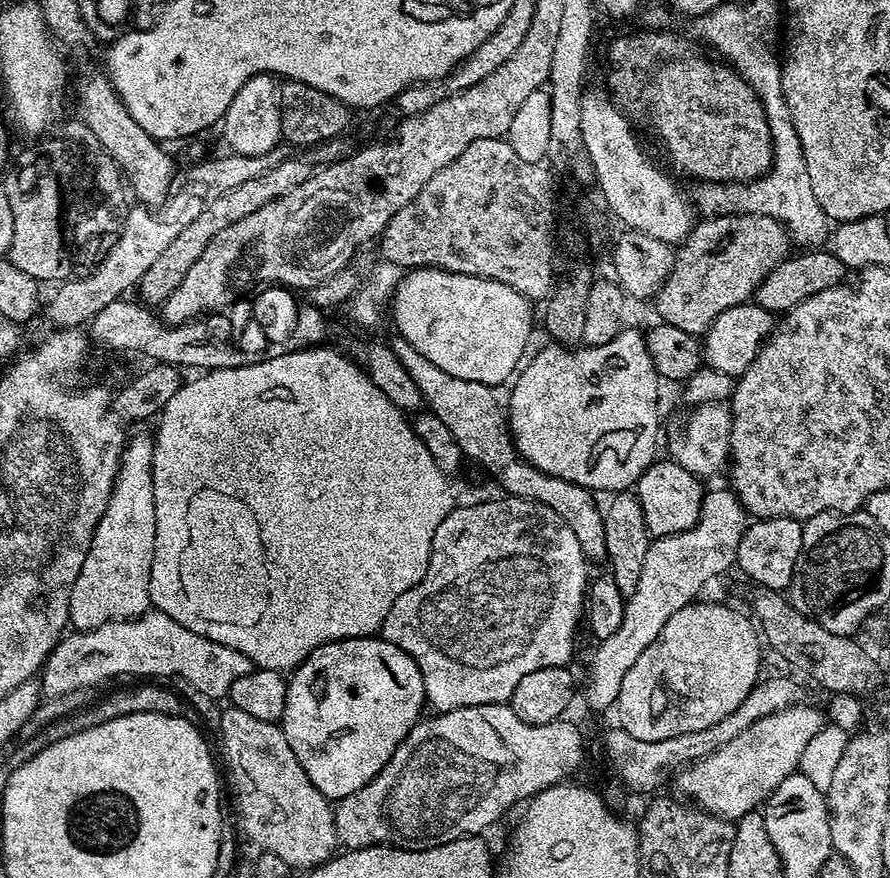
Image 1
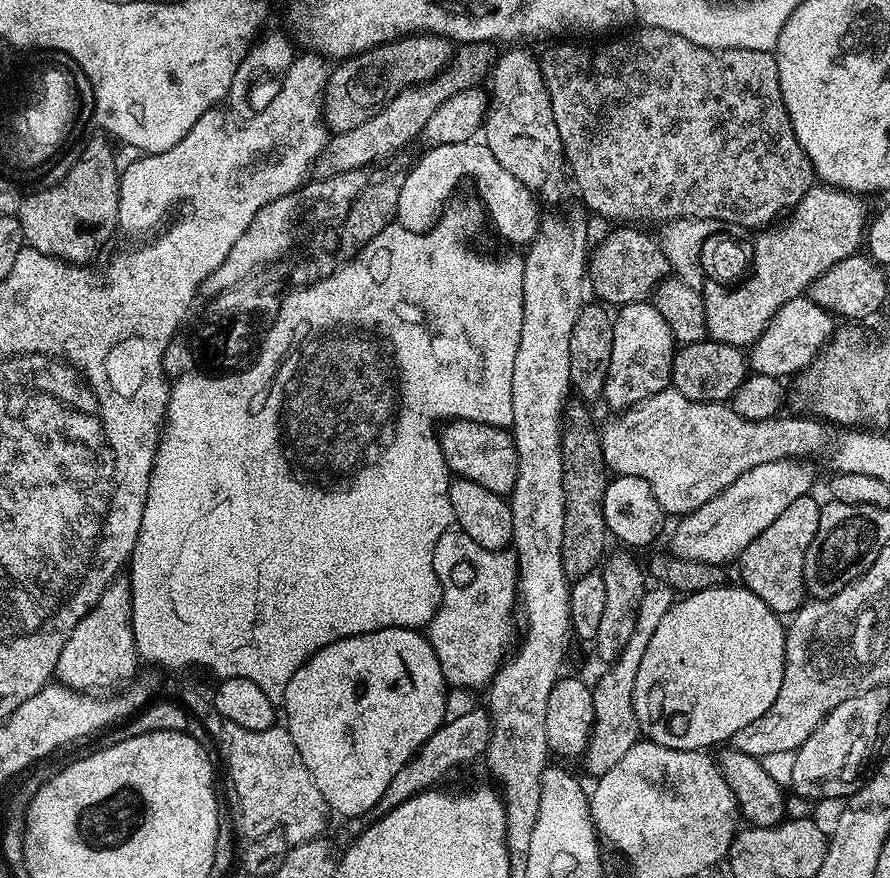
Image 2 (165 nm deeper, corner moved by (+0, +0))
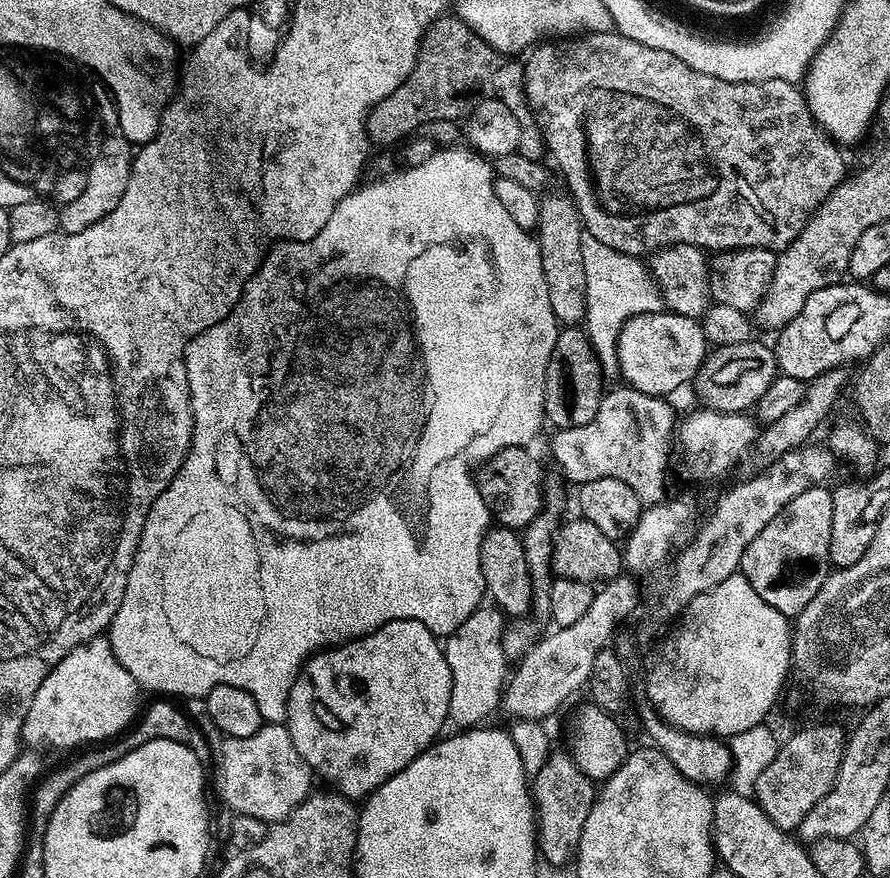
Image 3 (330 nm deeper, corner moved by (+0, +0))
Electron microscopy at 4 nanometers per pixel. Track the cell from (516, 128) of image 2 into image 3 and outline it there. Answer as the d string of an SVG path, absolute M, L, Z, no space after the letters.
M564 196L539 201L538 239L542 274L550 294L550 310L557 321L564 326L580 326L585 323L587 314L585 264L582 262L582 236L586 229L574 200Z

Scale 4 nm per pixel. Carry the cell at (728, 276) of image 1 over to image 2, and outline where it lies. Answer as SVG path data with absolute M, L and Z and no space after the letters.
M813 186L796 203L796 207L791 209L787 219L776 226L781 226L781 228L768 226L757 231L754 236L754 255L751 259L750 275L747 279L735 286L725 288L712 286L712 289L709 287L703 293L708 336L741 350L755 344L757 338L766 330L766 326L778 314L778 310L786 306L786 302L805 295L811 284L818 278L822 278L822 274L826 274L826 270L830 270L844 258L850 258L861 251L866 240L866 229L870 219L868 204L864 200L867 199L863 195L846 192L842 188Z

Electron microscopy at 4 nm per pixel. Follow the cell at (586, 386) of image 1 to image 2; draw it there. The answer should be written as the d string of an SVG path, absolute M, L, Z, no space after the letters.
M652 302L623 305L615 313L612 325L614 346L610 354L610 370L602 400L616 408L612 410L627 410L669 387L672 379L672 359L676 357L678 341L666 318L658 314L655 303Z

